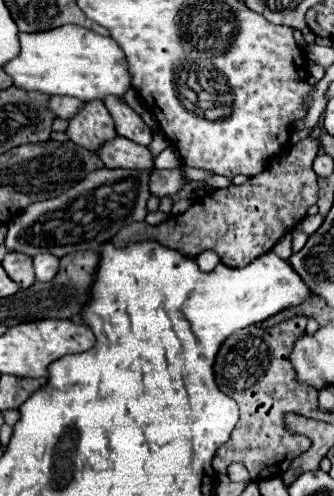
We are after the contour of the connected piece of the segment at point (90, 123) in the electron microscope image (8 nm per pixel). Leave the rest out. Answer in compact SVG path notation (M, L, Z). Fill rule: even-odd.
M100 100L88 102L72 120L66 130L70 140L90 152L98 152L108 140L116 138L114 120Z

